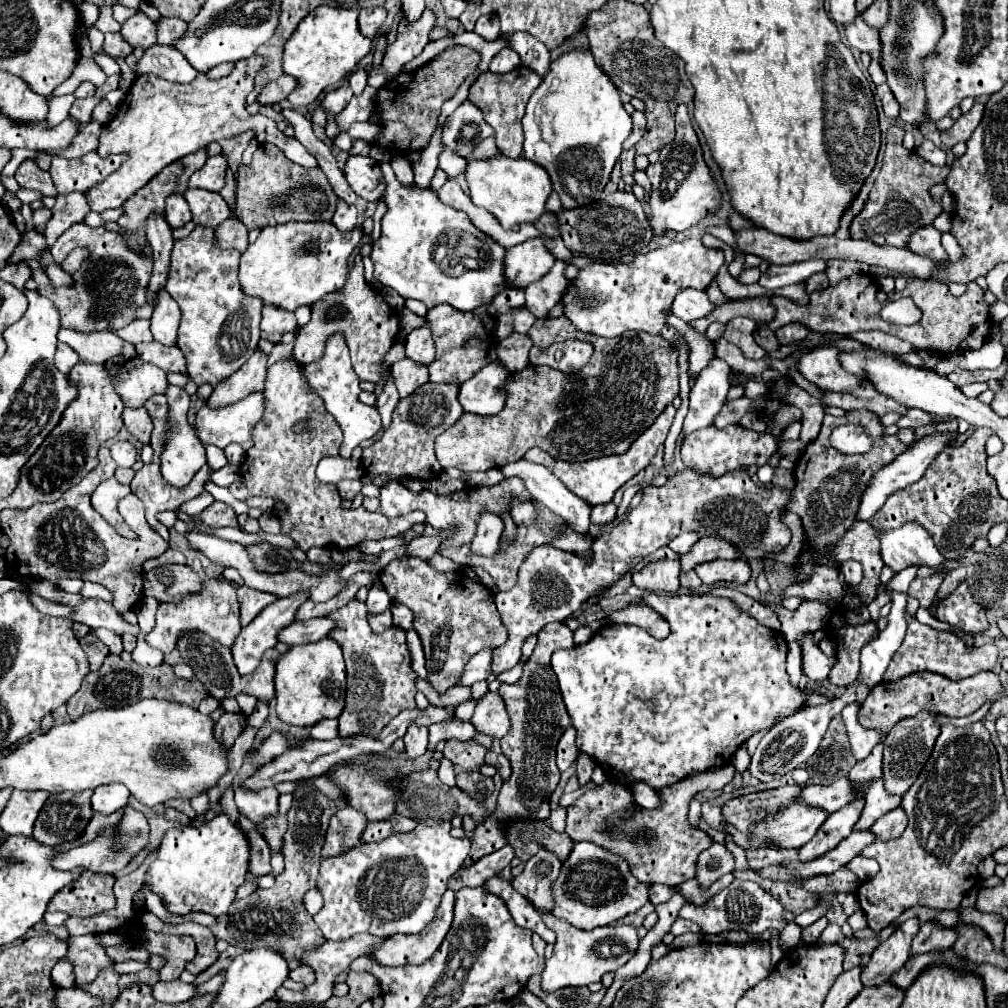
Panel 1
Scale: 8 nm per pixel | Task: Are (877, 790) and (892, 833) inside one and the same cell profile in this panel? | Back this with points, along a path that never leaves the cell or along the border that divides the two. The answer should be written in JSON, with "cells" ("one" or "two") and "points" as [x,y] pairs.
{"cells":"two","points":[[870,828],[879,818],[882,818],[886,813],[889,813],[890,811],[892,811],[892,809],[897,809],[899,806],[901,806]]}

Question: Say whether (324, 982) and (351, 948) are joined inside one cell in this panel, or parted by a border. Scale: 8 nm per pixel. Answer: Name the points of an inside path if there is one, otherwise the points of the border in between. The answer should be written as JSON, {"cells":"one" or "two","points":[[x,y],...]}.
{"cells":"one","points":[[341,957]]}

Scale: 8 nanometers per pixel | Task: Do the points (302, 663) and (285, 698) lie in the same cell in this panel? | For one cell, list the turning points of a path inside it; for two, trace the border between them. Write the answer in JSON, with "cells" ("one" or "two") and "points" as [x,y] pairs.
{"cells":"one","points":[[289,679],[289,693]]}

